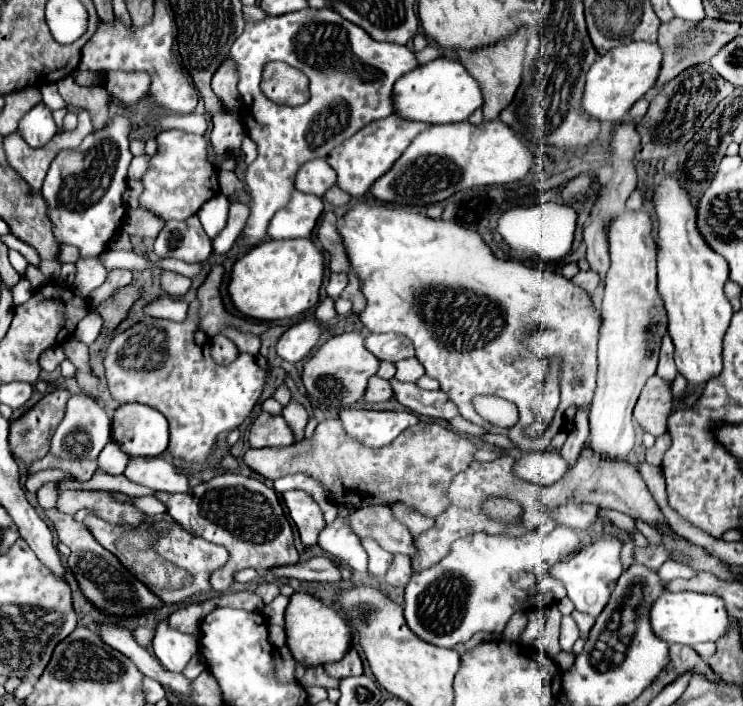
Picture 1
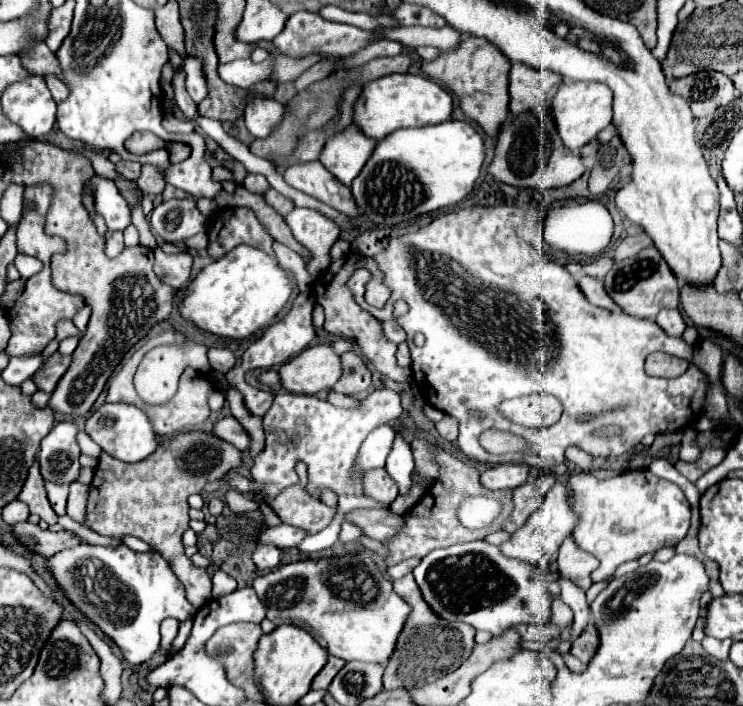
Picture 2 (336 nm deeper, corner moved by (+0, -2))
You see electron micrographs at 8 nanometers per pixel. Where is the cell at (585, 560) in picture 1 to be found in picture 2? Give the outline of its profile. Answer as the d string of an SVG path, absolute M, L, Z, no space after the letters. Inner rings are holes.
M625 470L615 478L609 480L597 480L587 474L571 474L567 478L569 488L569 504L573 512L577 514L575 524L575 542L599 558L599 566L591 572L591 580L599 582L611 576L617 566L629 560L639 560L643 554L661 550L661 548L675 548L679 540L685 538L691 522L691 508L687 506L687 498L683 490L663 478L657 478L649 470Z

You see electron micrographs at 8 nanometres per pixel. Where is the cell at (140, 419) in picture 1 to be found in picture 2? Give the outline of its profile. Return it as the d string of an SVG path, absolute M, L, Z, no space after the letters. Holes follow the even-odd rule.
M103 404L97 408L85 422L85 432L97 442L107 454L121 462L139 462L145 460L151 452L157 448L155 432L151 430L149 418L143 414L143 410L131 406L131 404Z

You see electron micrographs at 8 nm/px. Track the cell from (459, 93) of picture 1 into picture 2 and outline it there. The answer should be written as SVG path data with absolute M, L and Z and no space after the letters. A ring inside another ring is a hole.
M389 74L363 86L363 92L353 104L353 124L373 140L383 140L387 134L409 126L429 126L451 118L451 94L431 78L415 74Z

